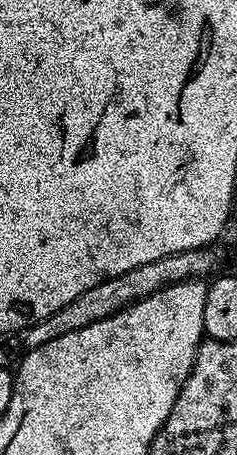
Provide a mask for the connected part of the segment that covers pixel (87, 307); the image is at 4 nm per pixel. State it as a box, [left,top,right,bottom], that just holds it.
[21,247,217,350]

